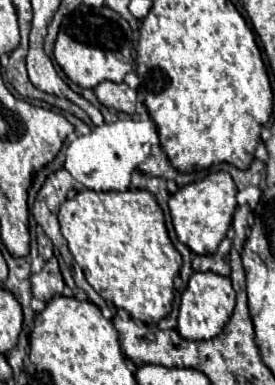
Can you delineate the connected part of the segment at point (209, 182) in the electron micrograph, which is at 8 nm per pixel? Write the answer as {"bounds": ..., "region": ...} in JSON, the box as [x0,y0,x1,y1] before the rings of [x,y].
{"bounds":[168,171,236,255],"region":[[[226,171],[210,173],[206,179],[180,187],[168,201],[178,239],[196,255],[212,255],[226,237],[236,211],[236,185]]]}

